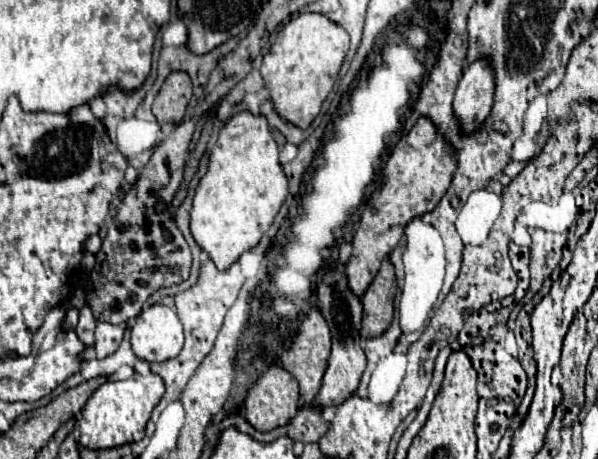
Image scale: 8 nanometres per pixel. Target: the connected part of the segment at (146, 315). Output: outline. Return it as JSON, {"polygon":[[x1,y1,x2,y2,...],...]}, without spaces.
{"polygon":[[158,303,138,315,132,327,132,351,148,363,174,359,184,345,182,323,174,309]]}

